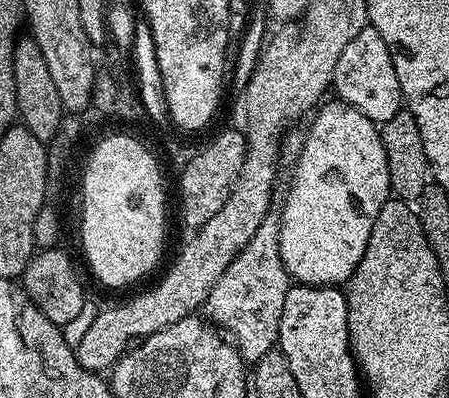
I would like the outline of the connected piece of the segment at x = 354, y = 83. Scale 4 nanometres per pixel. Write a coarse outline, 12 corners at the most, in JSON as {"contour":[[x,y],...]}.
{"contour":[[371,24],[345,43],[333,93],[376,123],[404,108]]}

